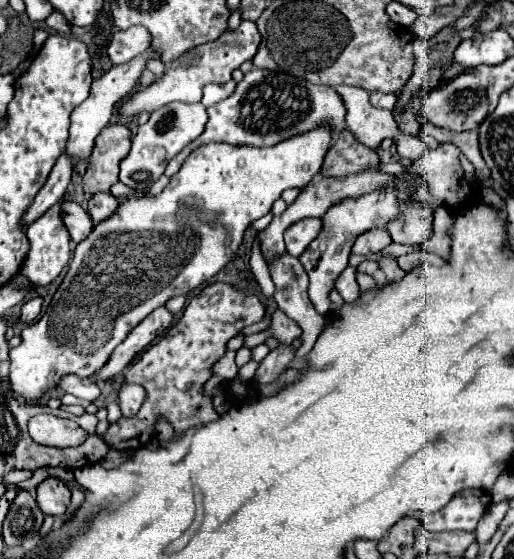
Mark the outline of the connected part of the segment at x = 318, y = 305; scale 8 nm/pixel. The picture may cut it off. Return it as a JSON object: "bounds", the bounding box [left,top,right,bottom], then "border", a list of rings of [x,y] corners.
{"bounds":[300,192,398,316],"border":[[[370,192],[370,194],[362,194],[358,198],[342,200],[328,208],[328,212],[322,216],[320,234],[312,240],[312,244],[300,256],[300,262],[310,276],[310,300],[318,314],[322,314],[322,316],[330,314],[328,292],[334,288],[336,276],[348,266],[350,248],[352,248],[356,236],[366,230],[372,230],[372,228],[386,228],[386,224],[390,220],[394,220],[396,216],[398,216],[398,200],[396,200],[394,192]]]}

